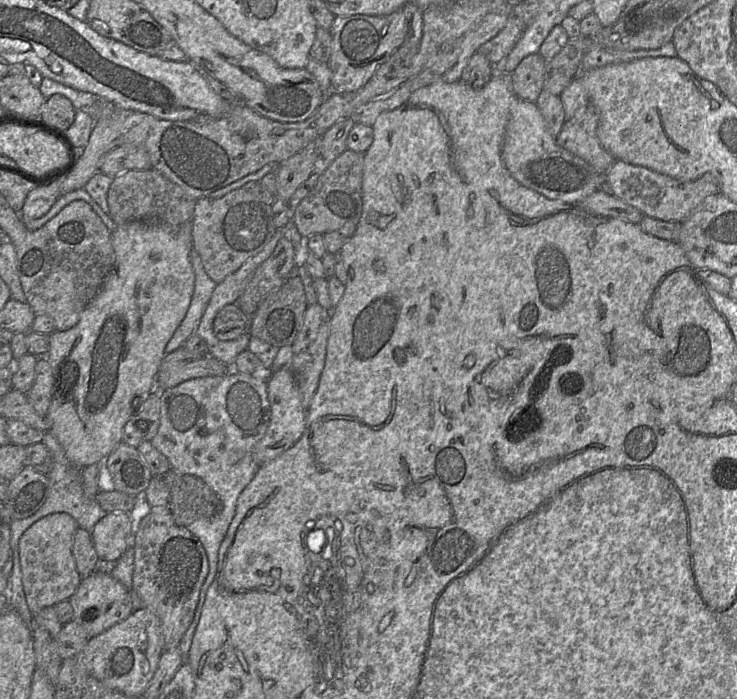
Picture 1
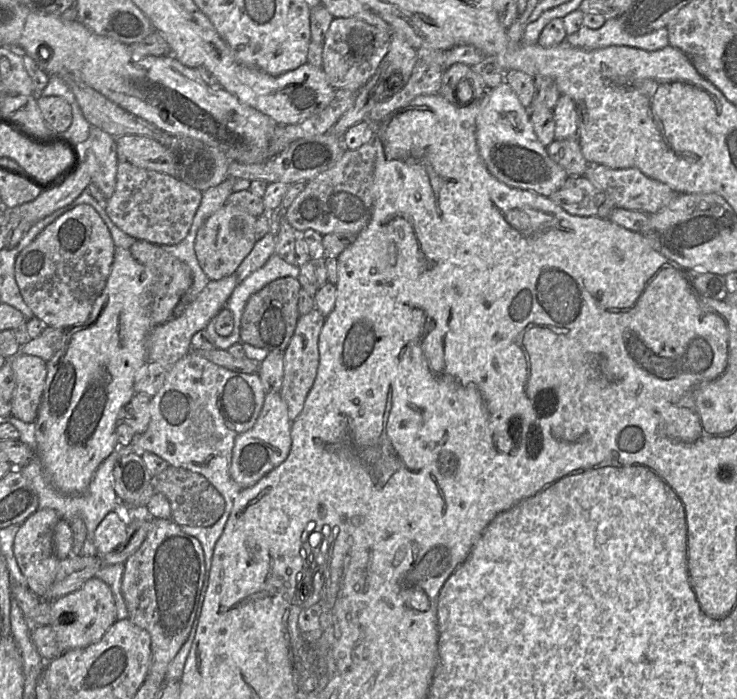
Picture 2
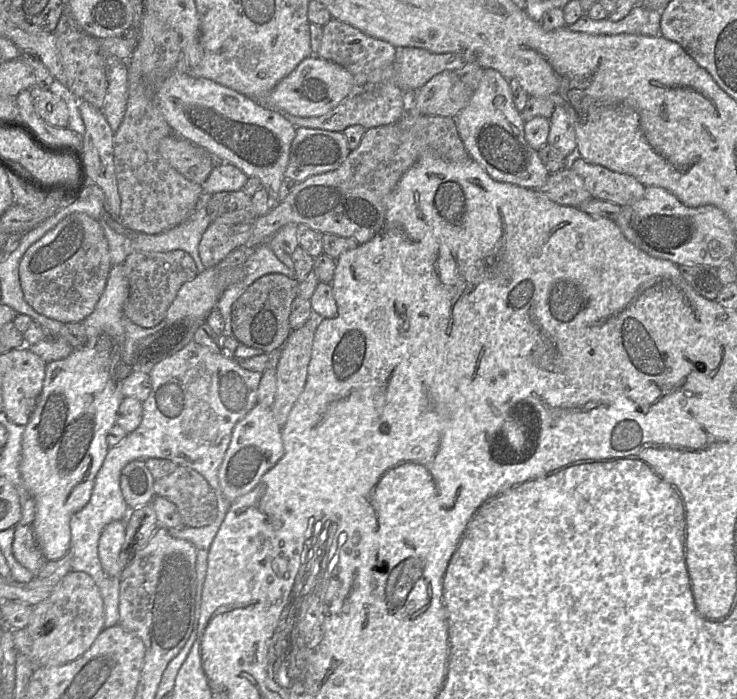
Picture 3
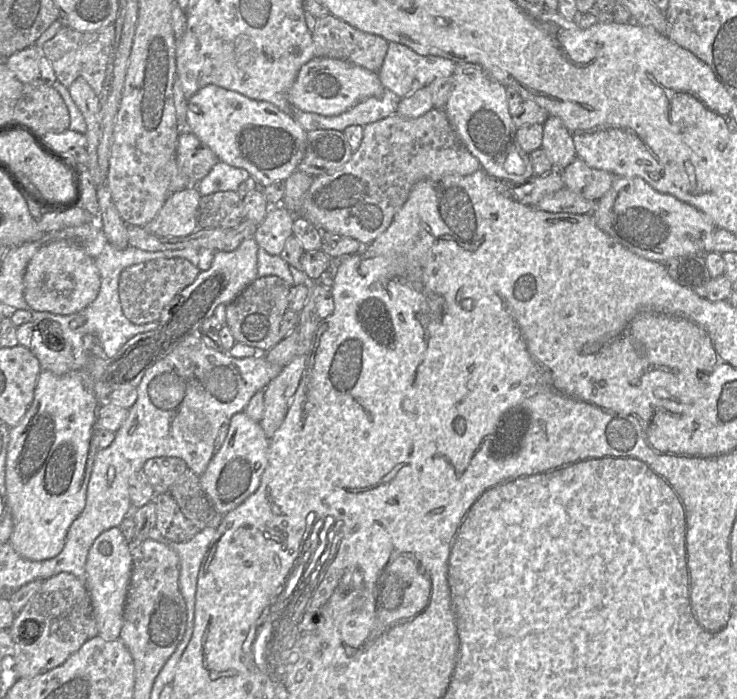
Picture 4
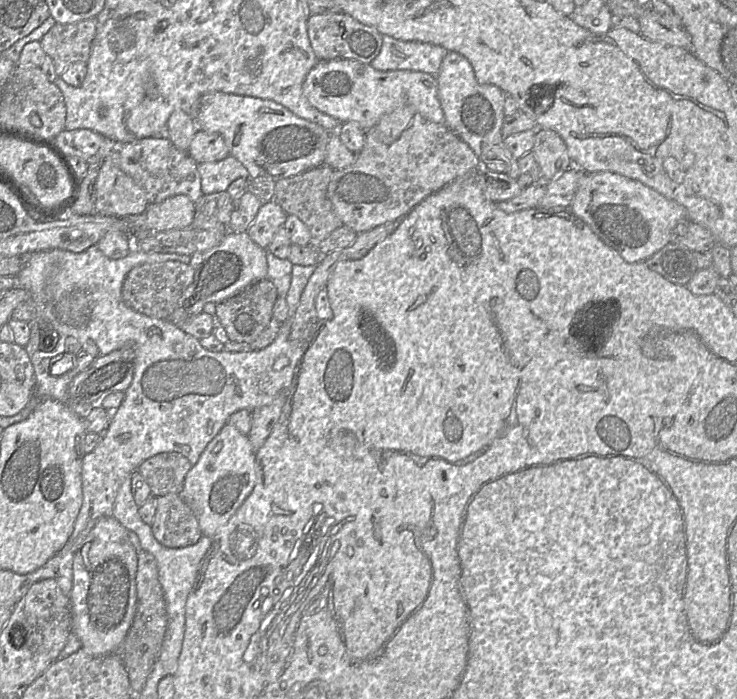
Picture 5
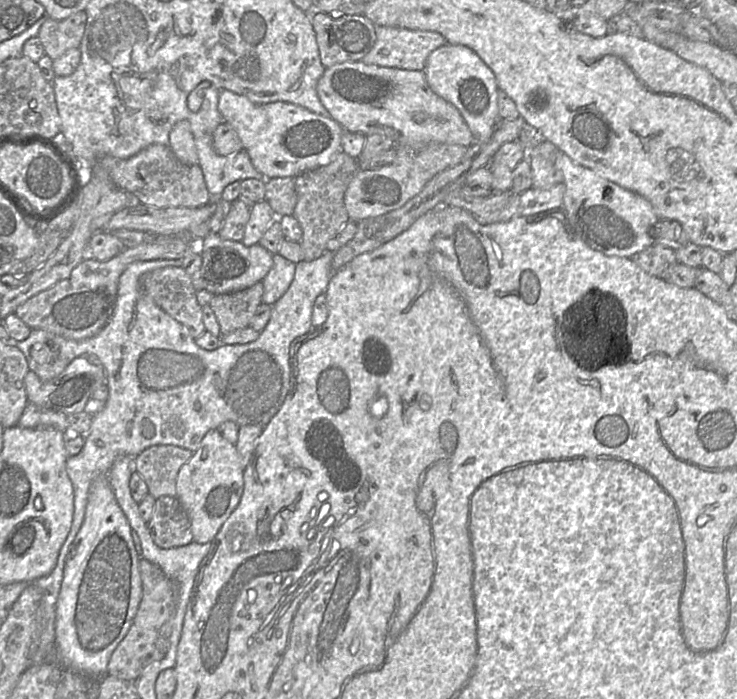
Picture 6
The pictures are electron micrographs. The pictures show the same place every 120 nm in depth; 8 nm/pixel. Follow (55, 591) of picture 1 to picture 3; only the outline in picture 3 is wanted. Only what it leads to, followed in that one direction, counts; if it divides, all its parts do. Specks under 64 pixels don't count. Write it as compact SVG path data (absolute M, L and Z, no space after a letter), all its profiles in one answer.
M24 525L14 528L13 555L22 566L37 576L47 560L37 544L32 526Z

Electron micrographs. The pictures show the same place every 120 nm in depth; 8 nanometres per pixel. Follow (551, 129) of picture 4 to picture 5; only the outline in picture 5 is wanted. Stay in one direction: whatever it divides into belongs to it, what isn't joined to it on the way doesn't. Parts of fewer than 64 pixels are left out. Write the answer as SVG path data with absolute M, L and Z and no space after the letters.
M536 129L531 153L541 169L542 183L555 179L567 169L575 166L563 139L550 129Z

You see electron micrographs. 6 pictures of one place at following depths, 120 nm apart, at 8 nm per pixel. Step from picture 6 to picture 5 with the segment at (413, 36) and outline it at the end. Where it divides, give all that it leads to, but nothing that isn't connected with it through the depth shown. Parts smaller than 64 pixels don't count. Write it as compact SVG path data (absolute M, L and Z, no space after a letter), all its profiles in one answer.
M382 35L379 54L370 63L381 71L408 70L436 75L448 50L442 46L419 42L403 41Z

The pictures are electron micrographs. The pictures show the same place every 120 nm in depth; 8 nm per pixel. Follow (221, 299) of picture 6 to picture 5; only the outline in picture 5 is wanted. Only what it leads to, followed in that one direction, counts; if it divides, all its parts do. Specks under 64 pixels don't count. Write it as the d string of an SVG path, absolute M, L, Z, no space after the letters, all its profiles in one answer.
M267 278L216 304L216 315L230 341L252 343L268 327L278 299L275 285Z

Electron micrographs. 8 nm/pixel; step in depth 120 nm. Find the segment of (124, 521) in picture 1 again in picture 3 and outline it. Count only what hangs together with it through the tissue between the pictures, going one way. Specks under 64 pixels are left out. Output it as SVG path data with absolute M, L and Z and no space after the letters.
M121 520L107 524L98 542L98 554L103 570L111 577L120 578L123 567L119 554L125 539L125 524Z

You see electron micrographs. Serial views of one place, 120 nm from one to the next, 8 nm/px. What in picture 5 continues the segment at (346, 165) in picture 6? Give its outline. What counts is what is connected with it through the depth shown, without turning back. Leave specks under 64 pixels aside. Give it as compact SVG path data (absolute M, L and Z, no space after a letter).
M319 165L303 173L276 181L274 201L287 215L297 216L309 229L311 239L309 246L318 249L334 230L343 226L340 218L334 213L327 188L334 170L327 165Z

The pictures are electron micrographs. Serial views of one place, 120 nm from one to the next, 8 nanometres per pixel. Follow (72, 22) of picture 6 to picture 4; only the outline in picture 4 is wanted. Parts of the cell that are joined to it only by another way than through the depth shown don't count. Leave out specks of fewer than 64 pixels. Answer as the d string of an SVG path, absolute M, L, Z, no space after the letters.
M114 23L94 31L78 31L63 25L50 40L44 43L41 52L50 61L57 80L66 88L76 78L82 77L96 95L100 96L107 69L112 59L114 38Z

